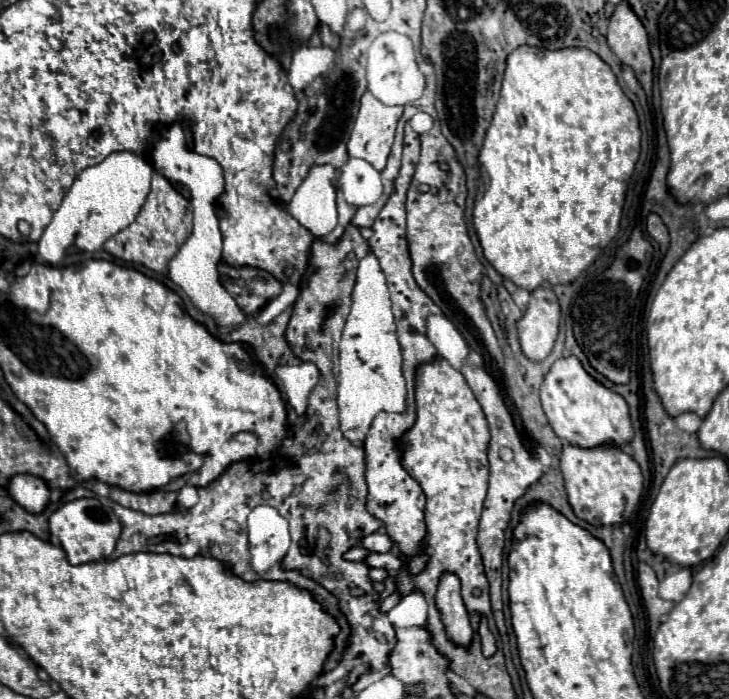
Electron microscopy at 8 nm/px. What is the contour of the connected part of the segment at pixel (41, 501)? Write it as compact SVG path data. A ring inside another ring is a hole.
M13 475L7 485L9 497L29 513L41 513L49 503L50 494L44 494L44 480L33 475Z

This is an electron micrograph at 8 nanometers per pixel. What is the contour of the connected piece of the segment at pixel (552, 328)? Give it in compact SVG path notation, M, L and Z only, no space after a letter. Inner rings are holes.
M537 287L531 293L529 309L517 321L521 351L531 361L541 361L553 349L559 331L559 301L551 287Z

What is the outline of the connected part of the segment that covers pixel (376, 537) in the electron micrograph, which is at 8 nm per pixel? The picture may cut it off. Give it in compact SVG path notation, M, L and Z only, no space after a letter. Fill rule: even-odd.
M371 533L371 535L363 537L361 545L373 553L387 553L387 551L393 551L393 547L395 547L393 541L383 533Z

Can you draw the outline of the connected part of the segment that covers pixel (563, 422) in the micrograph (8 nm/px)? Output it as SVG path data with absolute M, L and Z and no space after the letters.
M573 355L557 359L547 371L539 389L543 411L555 435L579 447L597 447L599 443L623 445L633 439L629 409L625 399L593 379Z

